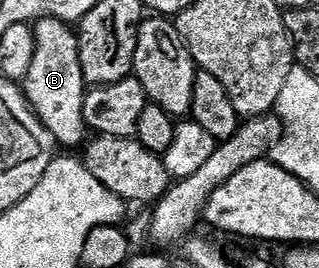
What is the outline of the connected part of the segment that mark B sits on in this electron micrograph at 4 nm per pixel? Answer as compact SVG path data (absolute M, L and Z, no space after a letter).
M44 18L34 25L35 49L27 76L21 81L24 96L36 118L49 130L56 145L75 150L88 139L85 122L85 81L81 74L79 37L70 23Z

